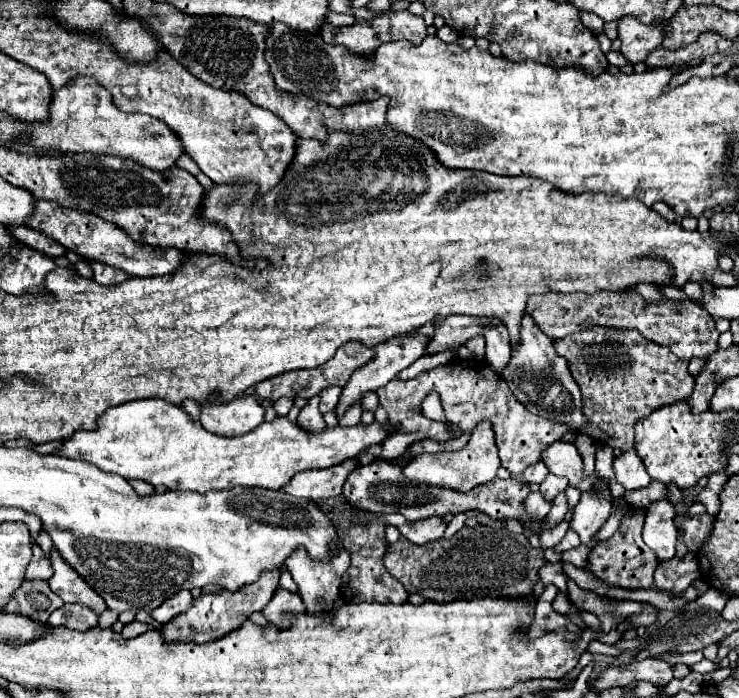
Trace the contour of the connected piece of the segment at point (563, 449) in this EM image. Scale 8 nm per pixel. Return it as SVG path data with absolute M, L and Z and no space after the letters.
M558 441L558 443L550 445L546 449L546 455L542 455L542 461L550 469L550 473L566 477L570 481L570 485L580 491L586 491L586 493L596 491L594 483L598 483L598 481L602 481L606 487L610 485L610 481L600 477L598 473L588 475L584 471L584 461L582 461L576 445L572 445L572 443Z

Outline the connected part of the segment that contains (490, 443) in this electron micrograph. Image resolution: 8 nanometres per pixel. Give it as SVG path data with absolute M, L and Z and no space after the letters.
M482 421L482 423L478 423L476 431L472 433L472 437L464 449L450 451L450 453L422 453L404 467L404 477L410 481L422 481L422 483L430 483L434 487L446 487L446 489L464 493L464 491L474 489L476 485L492 481L496 477L498 467L500 467L500 457L498 457L498 449L494 443L494 431L492 431L490 423Z

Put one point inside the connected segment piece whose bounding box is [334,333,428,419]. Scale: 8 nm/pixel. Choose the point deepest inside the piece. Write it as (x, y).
(390, 358)

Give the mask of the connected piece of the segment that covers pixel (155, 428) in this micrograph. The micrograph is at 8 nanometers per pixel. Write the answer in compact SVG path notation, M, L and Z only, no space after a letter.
M146 399L110 407L100 419L94 431L76 431L66 439L54 455L68 459L82 459L98 465L102 471L122 475L124 479L140 479L154 487L166 487L170 491L226 491L236 485L280 489L296 473L308 469L326 469L356 457L360 451L374 443L382 443L396 429L380 423L364 427L334 427L322 433L306 433L286 417L276 417L272 423L264 421L254 431L224 439L206 431L200 421L194 421L184 409L174 407L162 399Z

